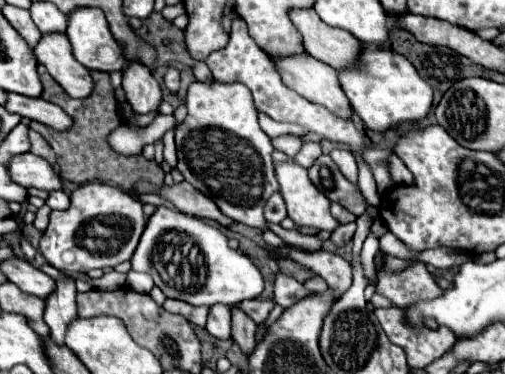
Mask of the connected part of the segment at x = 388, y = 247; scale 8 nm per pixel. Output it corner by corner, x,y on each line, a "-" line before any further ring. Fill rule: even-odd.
386,233
380,237
380,247
384,253
394,255
394,257
404,257
404,259
412,259
418,257
418,251
412,251
408,245
404,245
400,239
396,239
392,233

